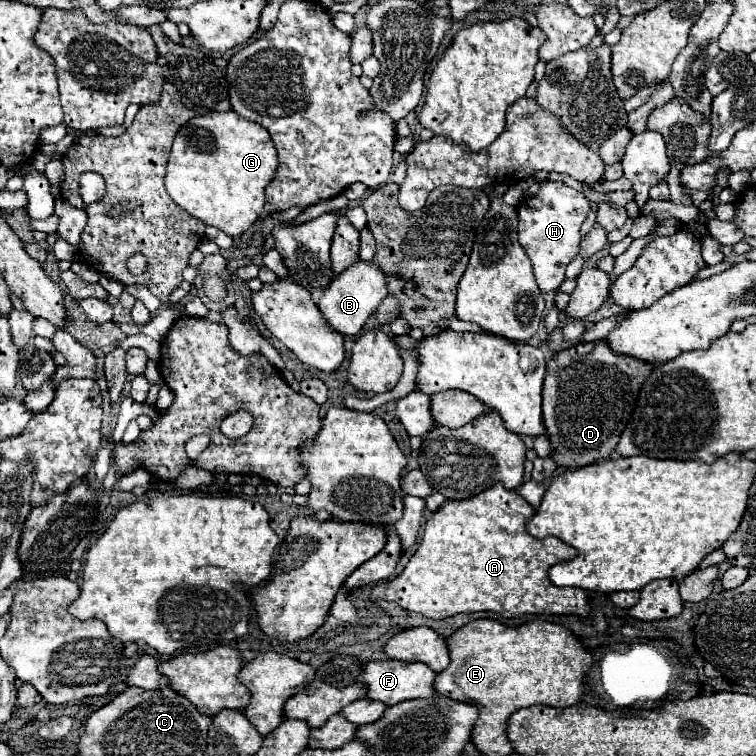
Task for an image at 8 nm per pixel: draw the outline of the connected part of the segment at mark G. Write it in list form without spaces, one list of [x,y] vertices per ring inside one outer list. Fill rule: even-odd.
[[[212,111],[206,115],[192,117],[186,125],[182,125],[182,129],[178,129],[170,149],[170,159],[166,163],[164,187],[172,201],[176,201],[182,209],[186,209],[190,215],[198,217],[206,225],[218,227],[228,235],[242,235],[260,217],[262,207],[266,203],[264,187],[274,177],[276,167],[276,149],[270,139],[270,133],[262,125],[242,119],[234,111]]]

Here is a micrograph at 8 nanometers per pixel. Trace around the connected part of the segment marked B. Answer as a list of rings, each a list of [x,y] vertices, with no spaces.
[[[358,261],[346,271],[342,271],[324,291],[322,297],[318,299],[318,309],[322,317],[326,319],[326,325],[342,335],[358,335],[366,319],[376,311],[376,307],[382,303],[382,299],[388,295],[386,289],[386,277],[380,271],[378,265]]]

